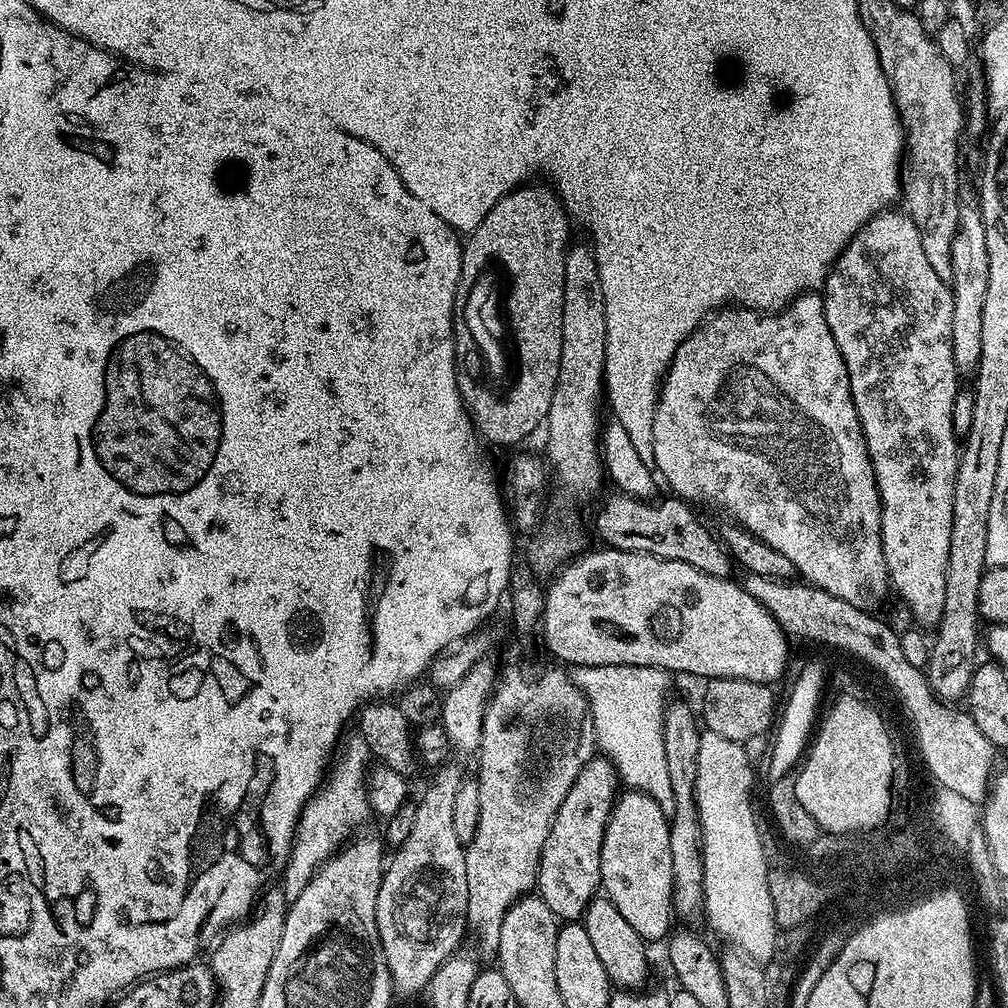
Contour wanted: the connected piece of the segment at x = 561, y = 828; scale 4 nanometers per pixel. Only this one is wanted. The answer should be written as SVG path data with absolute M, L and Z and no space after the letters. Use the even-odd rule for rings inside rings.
M593 758L578 778L574 778L570 794L566 794L562 806L558 806L550 834L540 851L538 894L561 921L579 921L588 903L598 895L604 827L608 824L617 795L616 767L606 758Z

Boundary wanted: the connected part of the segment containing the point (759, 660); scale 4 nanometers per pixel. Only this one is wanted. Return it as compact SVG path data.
M607 546L601 547L601 549L601 552L588 552L585 556L577 555L571 562L565 563L555 573L554 579L551 581L553 584L546 588L542 635L544 634L545 646L557 656L557 658L555 657L557 661L565 660L565 662L560 662L568 666L622 666L623 664L626 666L654 666L655 668L665 668L669 674L689 672L692 676L704 676L703 678L729 676L769 686L775 685L775 680L787 670L789 637L777 620L739 583L731 584L731 579L711 576L694 566L686 566L686 562L674 562L666 558L658 558L654 554L623 552Z

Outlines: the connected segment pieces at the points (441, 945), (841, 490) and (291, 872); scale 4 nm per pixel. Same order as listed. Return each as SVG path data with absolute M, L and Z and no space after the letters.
M453 762L437 767L431 774L432 781L428 789L421 794L416 804L414 826L410 829L410 838L395 849L396 856L387 861L384 877L378 890L378 934L390 970L392 987L397 993L412 996L415 992L423 993L434 974L442 967L453 952L461 947L460 939L464 931L469 931L468 923L468 887L466 886L466 848L454 834L454 798L458 794L462 777L460 768Z
M813 290L804 293L803 296L797 296L787 308L777 311L775 314L761 314L755 308L742 308L739 306L725 306L715 314L709 315L699 328L693 330L690 336L680 343L678 350L672 359L672 365L668 368L668 374L663 384L660 385L660 400L656 404L656 413L654 414L654 458L651 463L655 471L673 488L677 497L683 498L688 502L697 502L696 500L709 500L716 508L721 508L725 512L725 517L731 518L741 528L752 532L766 546L774 546L774 550L779 550L781 554L786 554L790 562L794 562L797 573L813 588L821 588L834 598L842 598L842 602L850 602L856 608L865 610L875 609L875 604L883 598L887 592L890 592L890 581L888 578L888 567L884 561L884 551L882 550L882 538L880 537L880 492L876 488L876 475L872 469L872 463L866 450L864 435L860 429L860 419L854 410L854 402L850 394L850 378L846 374L846 362L842 362L842 354L838 350L838 342L834 342L834 334L830 334L830 326L826 326L826 314L824 313L824 297L819 291Z
M359 738L353 740L352 749L345 754L340 768L333 767L327 773L322 786L316 789L315 796L309 798L300 812L300 819L296 821L292 853L288 856L288 865L284 867L282 873L284 896L289 902L296 900L298 894L306 890L306 886L312 881L312 873L324 865L330 857L335 856L349 837L360 830L355 828L362 827L367 822L368 816L370 817L366 769L369 767L368 760L371 761L373 755L364 740Z

